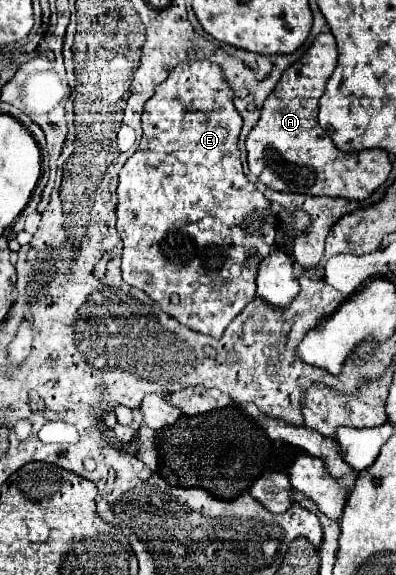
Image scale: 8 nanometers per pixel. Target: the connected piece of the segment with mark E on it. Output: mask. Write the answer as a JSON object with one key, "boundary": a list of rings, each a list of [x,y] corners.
{"boundary":[[[190,60],[190,62],[180,62],[160,84],[154,92],[154,96],[146,102],[144,114],[142,114],[142,140],[138,144],[138,150],[126,160],[126,164],[120,170],[120,184],[118,184],[118,204],[116,204],[116,228],[118,234],[124,242],[124,254],[122,254],[122,278],[124,282],[144,290],[154,302],[160,304],[160,308],[176,318],[178,322],[186,324],[192,330],[198,330],[202,334],[210,334],[214,338],[220,338],[226,326],[238,316],[238,312],[256,296],[256,264],[268,256],[268,252],[274,246],[274,214],[270,210],[270,202],[264,198],[262,192],[256,190],[256,186],[244,176],[242,164],[240,164],[240,152],[238,152],[238,134],[240,134],[240,114],[234,108],[234,96],[232,90],[222,80],[220,70],[216,64],[208,60]]]}

